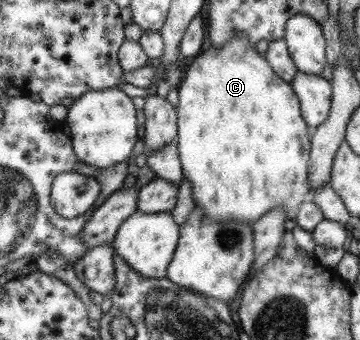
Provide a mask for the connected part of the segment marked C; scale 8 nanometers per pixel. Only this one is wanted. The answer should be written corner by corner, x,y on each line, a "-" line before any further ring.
243,35
235,37
235,39
229,41
224,47
210,46
206,51
202,51
198,56
195,56
194,62
191,62
192,65
188,67
184,81
180,82
177,87
180,103
178,103
178,107
175,109
178,115
178,134
176,140
178,154
183,177
191,183
195,206
204,209
210,220
216,220
216,222
232,222
232,220
236,220
236,222
250,225
278,207
284,208
289,216
296,214
302,201
305,201
304,195
310,193
308,161
311,161
311,154
308,124
303,119
299,97
296,96
292,85
276,76
274,69
268,64
262,50
256,50
256,48
251,47
250,39
246,39

